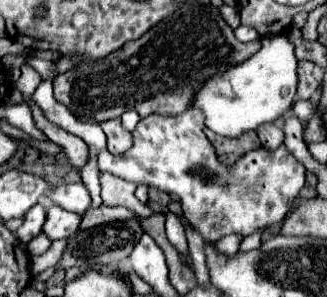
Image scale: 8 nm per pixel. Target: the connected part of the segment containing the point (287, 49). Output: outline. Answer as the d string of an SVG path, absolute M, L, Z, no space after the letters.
M286 34L264 36L262 48L246 60L246 64L230 68L230 72L222 72L222 76L208 80L202 86L202 92L198 92L194 106L204 110L206 126L210 130L226 138L236 138L248 130L256 130L264 122L276 122L290 110L298 84L296 66L298 60L294 44Z

